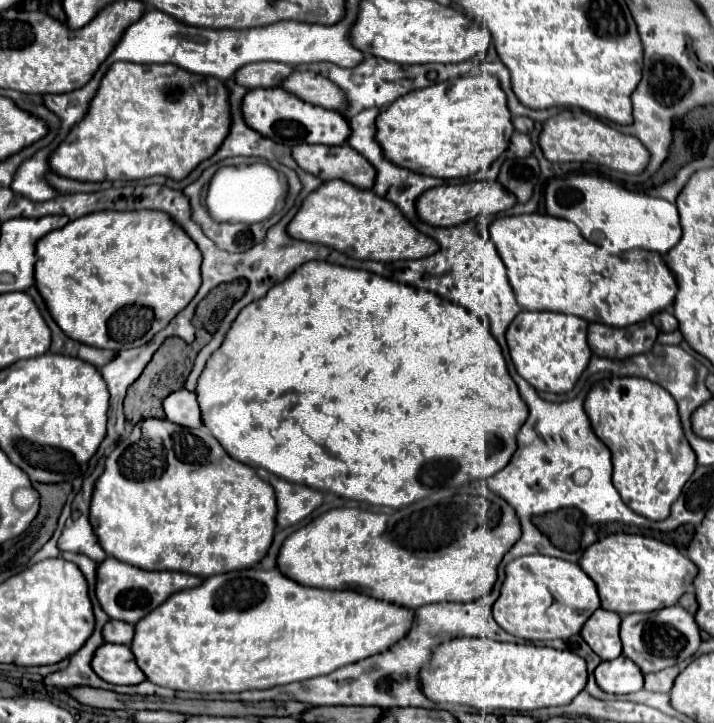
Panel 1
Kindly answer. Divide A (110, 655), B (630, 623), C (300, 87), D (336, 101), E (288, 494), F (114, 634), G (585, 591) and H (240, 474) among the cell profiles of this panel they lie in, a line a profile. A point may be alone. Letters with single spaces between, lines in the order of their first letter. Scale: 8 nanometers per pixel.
A
B
C D
E
F
G
H

